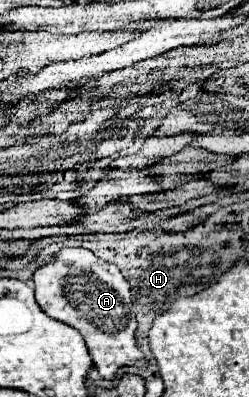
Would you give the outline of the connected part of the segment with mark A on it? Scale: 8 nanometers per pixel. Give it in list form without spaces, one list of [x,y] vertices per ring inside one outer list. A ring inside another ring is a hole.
[[[63,247],[49,263],[35,269],[33,283],[39,307],[49,317],[81,331],[95,369],[103,379],[113,379],[123,365],[147,365],[147,359],[135,343],[137,321],[131,305],[131,287],[113,263],[99,259],[83,247]]]

